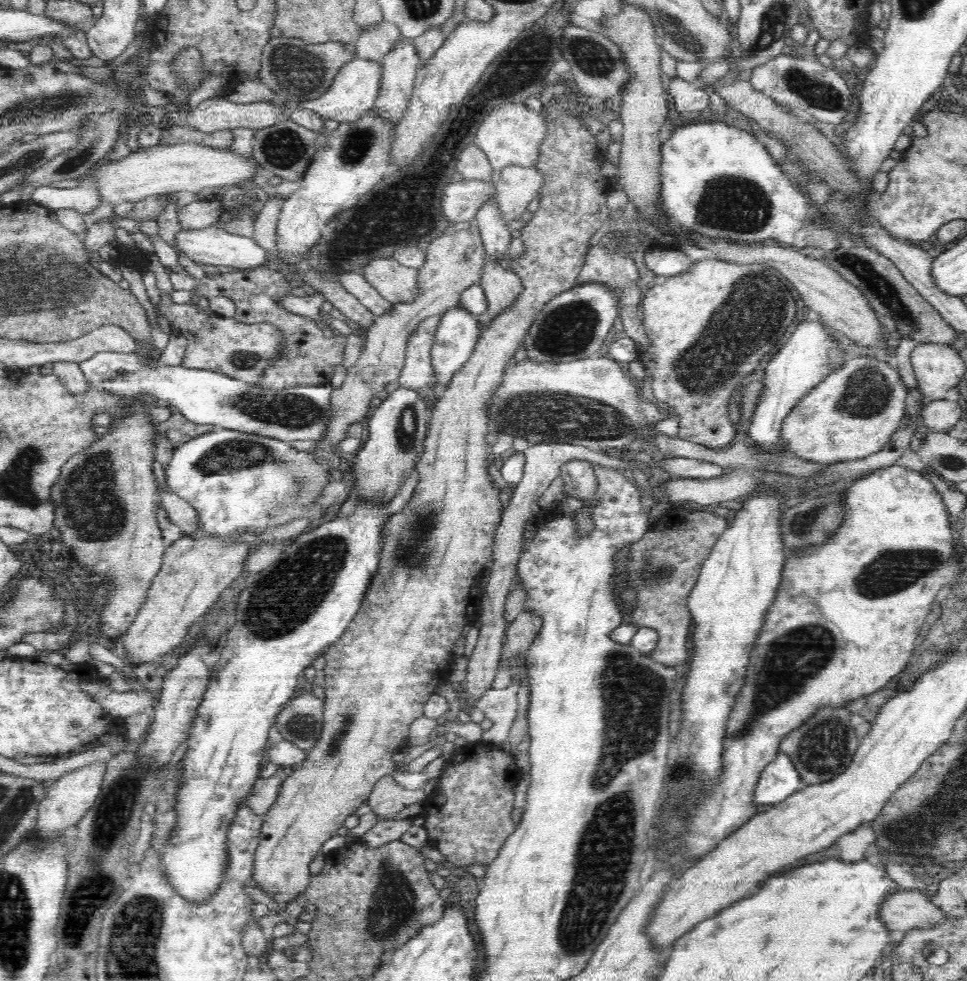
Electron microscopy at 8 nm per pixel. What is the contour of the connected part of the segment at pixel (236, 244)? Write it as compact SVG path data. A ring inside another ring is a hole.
M212 225L202 230L182 230L175 236L177 249L198 264L212 264L215 267L234 267L238 270L251 270L263 267L266 262L266 251L250 237L231 234Z

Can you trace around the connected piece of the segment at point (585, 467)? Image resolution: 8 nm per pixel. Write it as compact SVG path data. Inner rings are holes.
M574 459L562 465L561 473L565 492L568 496L573 496L580 500L594 499L597 478L593 471L594 464L587 460Z

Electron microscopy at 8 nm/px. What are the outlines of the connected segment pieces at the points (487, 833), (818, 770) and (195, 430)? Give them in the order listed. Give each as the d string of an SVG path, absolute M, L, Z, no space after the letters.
M483 741L466 743L462 749L456 750L446 761L444 773L439 778L439 788L425 800L420 816L425 818L422 824L427 831L429 844L434 844L445 856L446 861L457 866L468 866L480 863L488 866L498 856L504 841L516 830L512 821L514 812L517 762L510 753L495 749Z
M822 708L804 721L798 729L784 735L779 751L788 754L801 780L807 785L828 783L843 774L855 758L861 740L850 723L850 712L842 708Z
M173 411L168 420L155 426L155 460L166 469L174 451L179 446L208 432L212 432L212 426L193 423L178 411Z

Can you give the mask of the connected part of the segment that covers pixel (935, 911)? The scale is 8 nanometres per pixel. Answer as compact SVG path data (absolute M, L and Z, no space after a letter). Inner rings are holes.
M900 890L880 904L880 919L891 931L936 928L944 922L944 911L918 890Z

